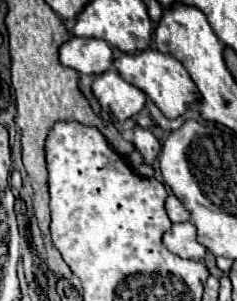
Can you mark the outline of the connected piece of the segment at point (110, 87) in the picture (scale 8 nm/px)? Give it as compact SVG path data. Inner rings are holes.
M114 68L94 78L92 94L104 110L110 110L116 116L116 120L132 118L146 102L146 94L136 86L130 86L130 82L126 82Z

